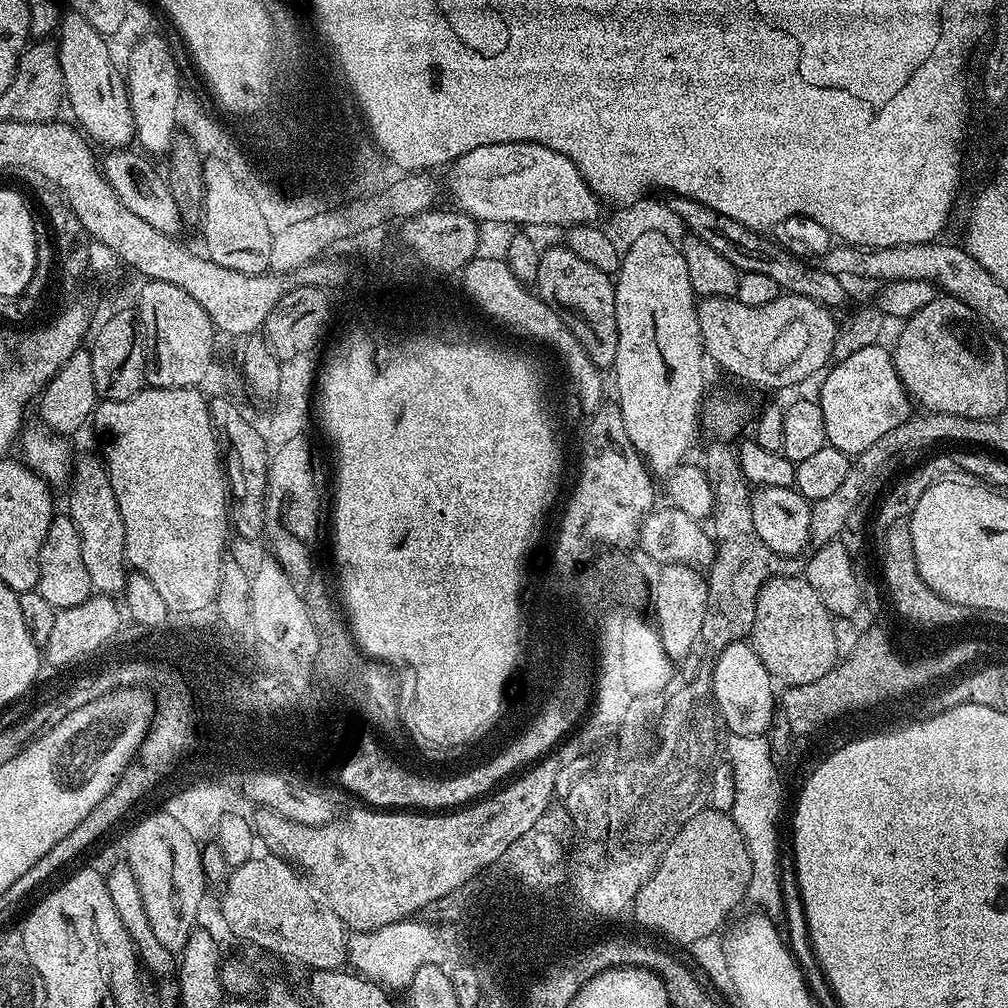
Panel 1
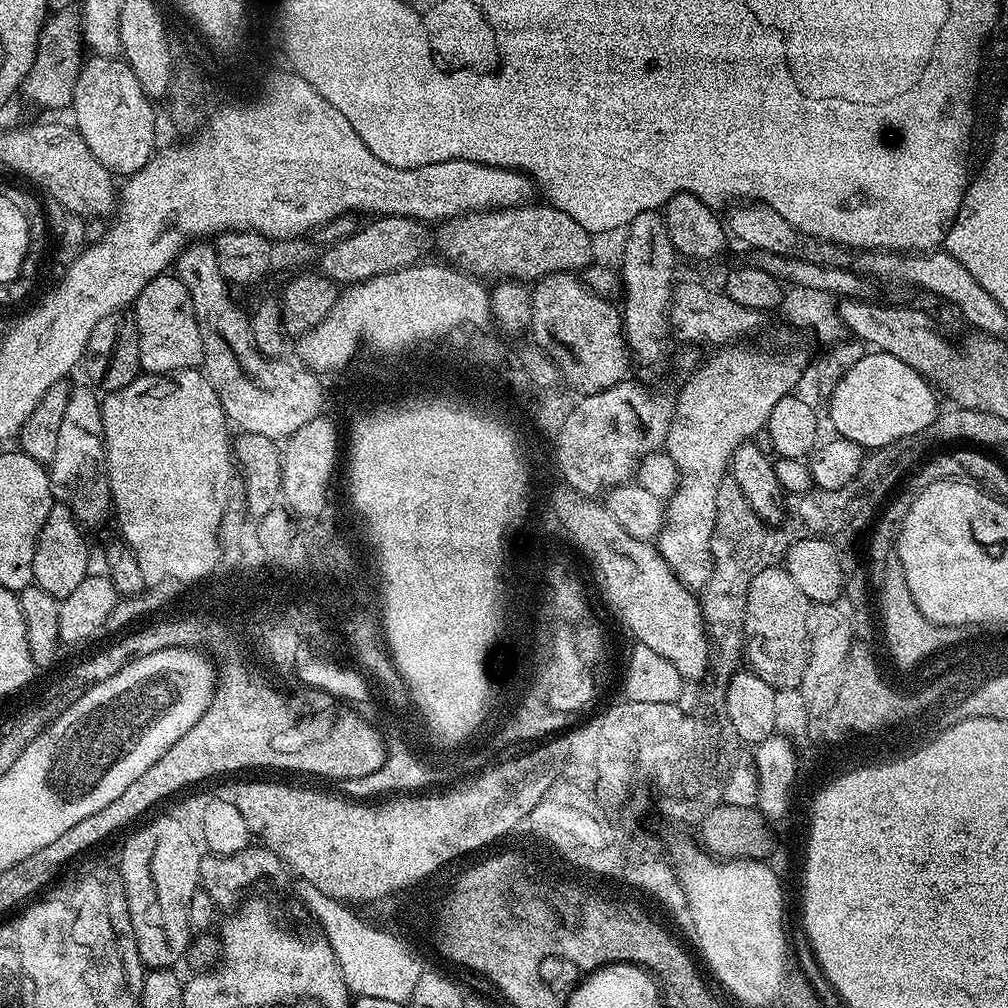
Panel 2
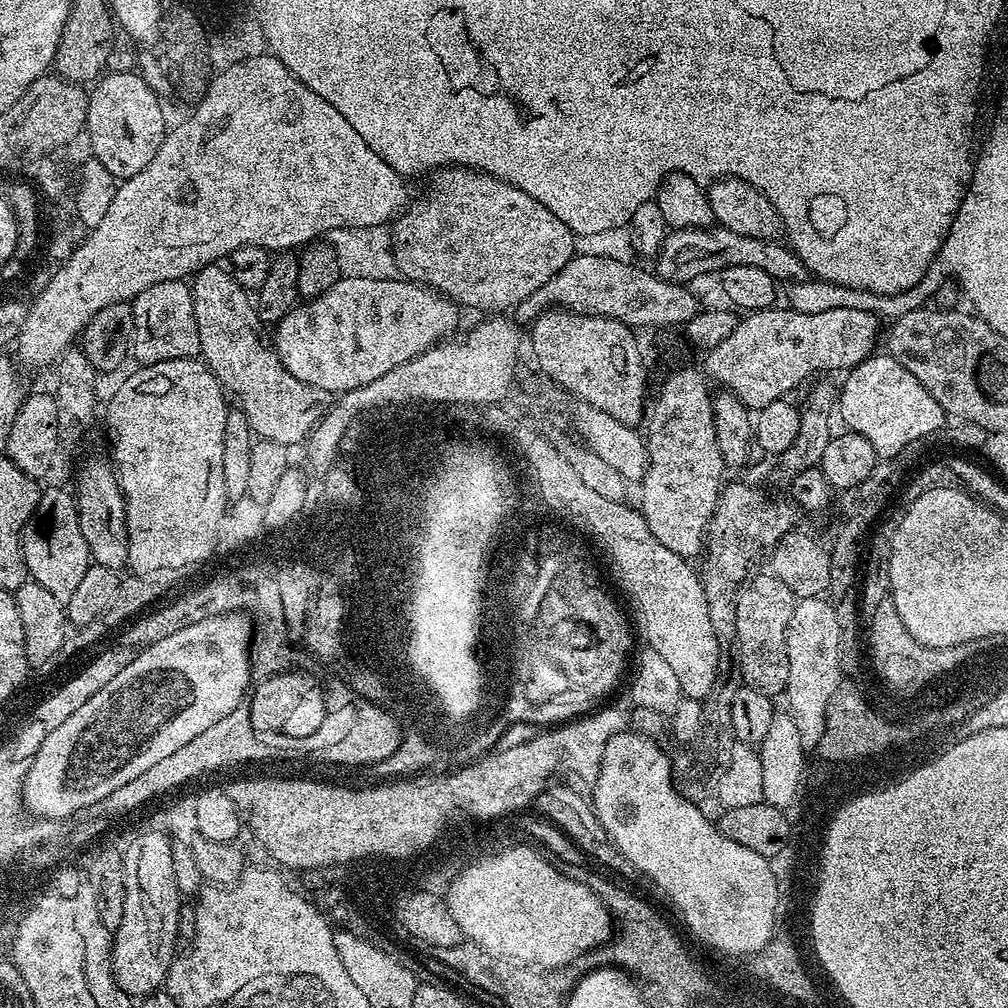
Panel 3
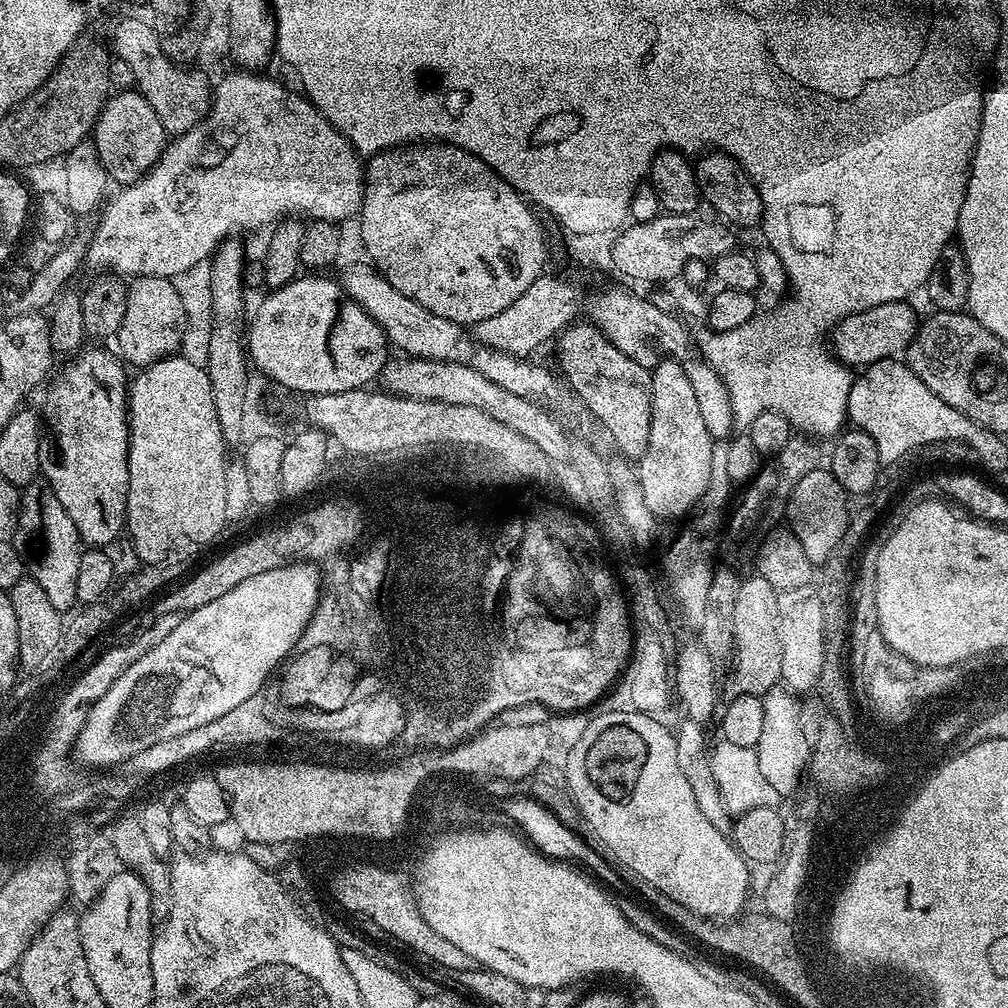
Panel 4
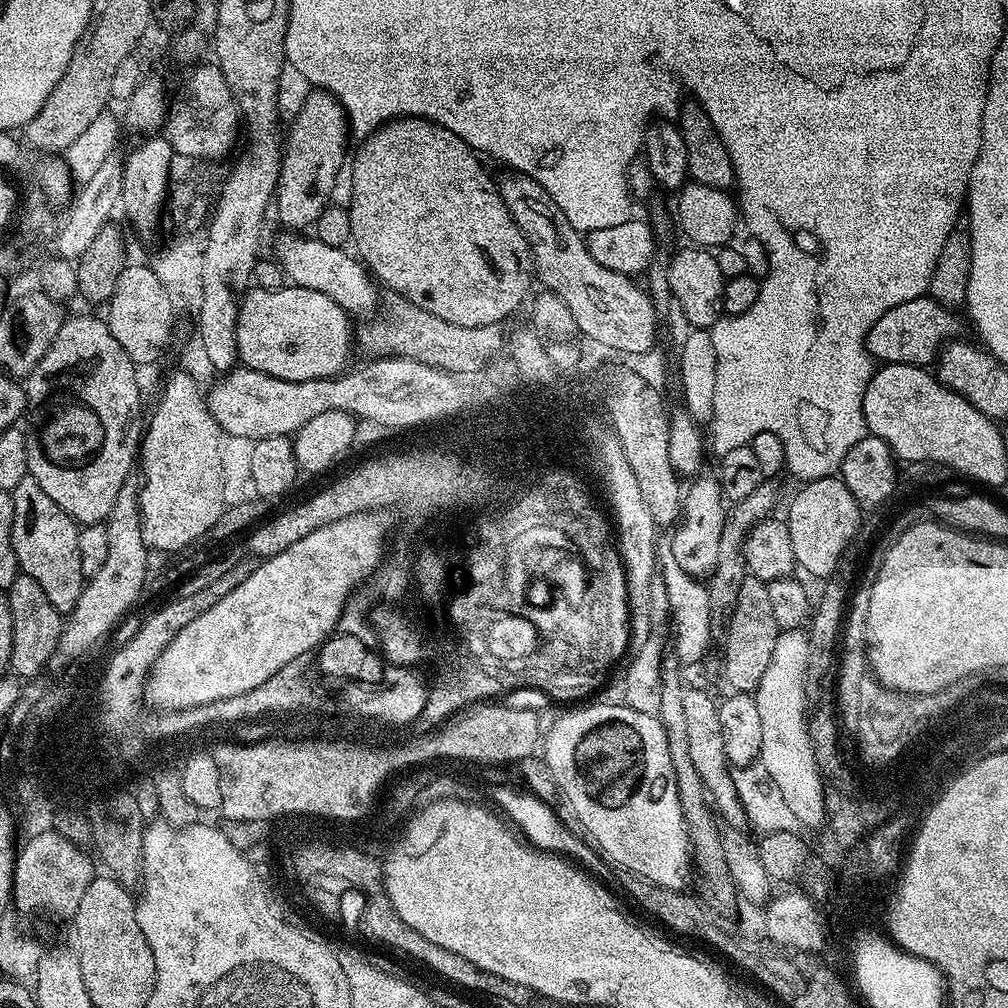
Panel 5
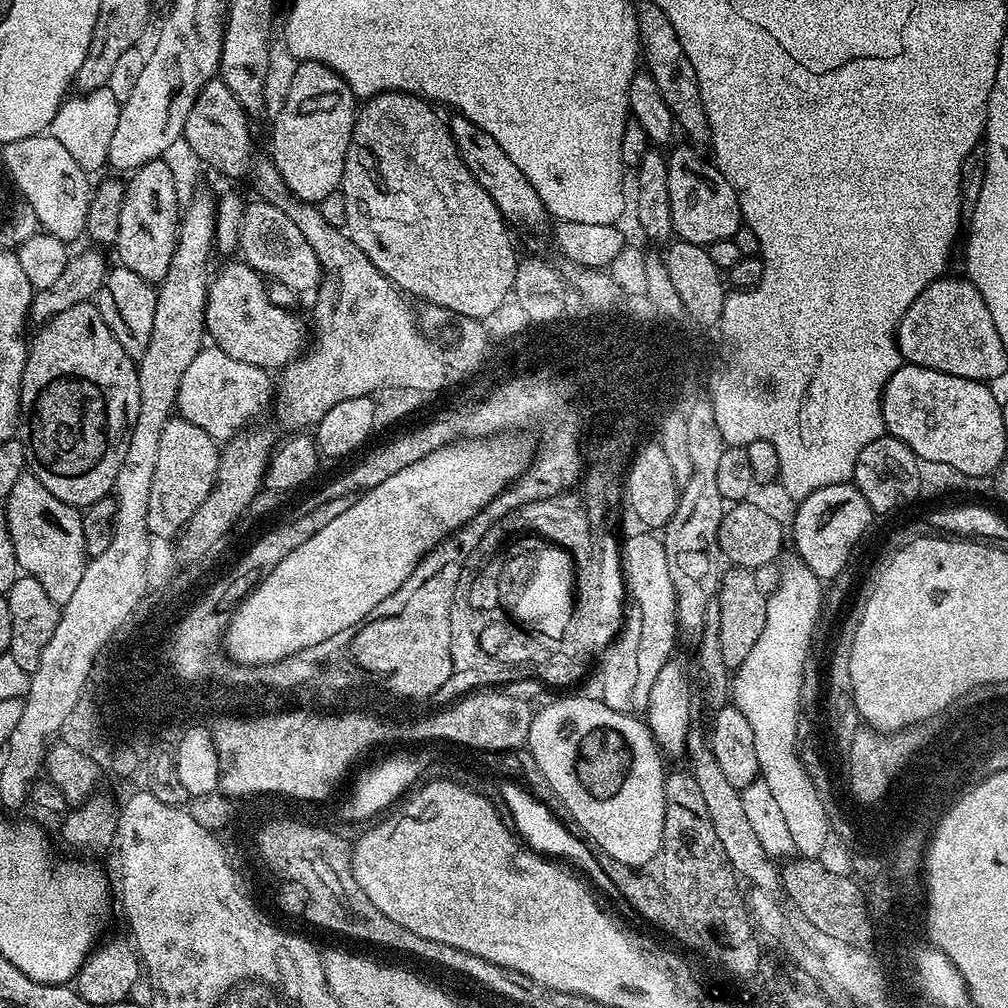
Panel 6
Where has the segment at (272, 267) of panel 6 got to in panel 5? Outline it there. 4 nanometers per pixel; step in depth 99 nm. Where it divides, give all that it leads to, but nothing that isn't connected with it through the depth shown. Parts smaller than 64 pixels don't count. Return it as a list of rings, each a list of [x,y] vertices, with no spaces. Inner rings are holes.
[[[312,234],[284,235],[288,236],[280,236],[276,240],[274,259],[295,287],[318,290],[318,294],[334,298],[334,302],[338,302],[345,312],[364,316],[360,318],[369,317],[376,310],[377,285],[367,267],[351,251],[348,253],[344,248],[326,246],[326,242],[316,239]]]

